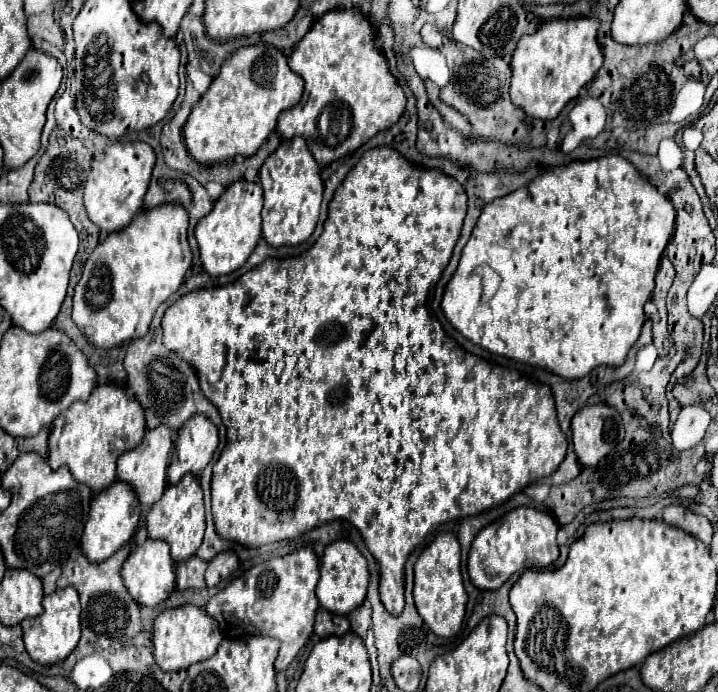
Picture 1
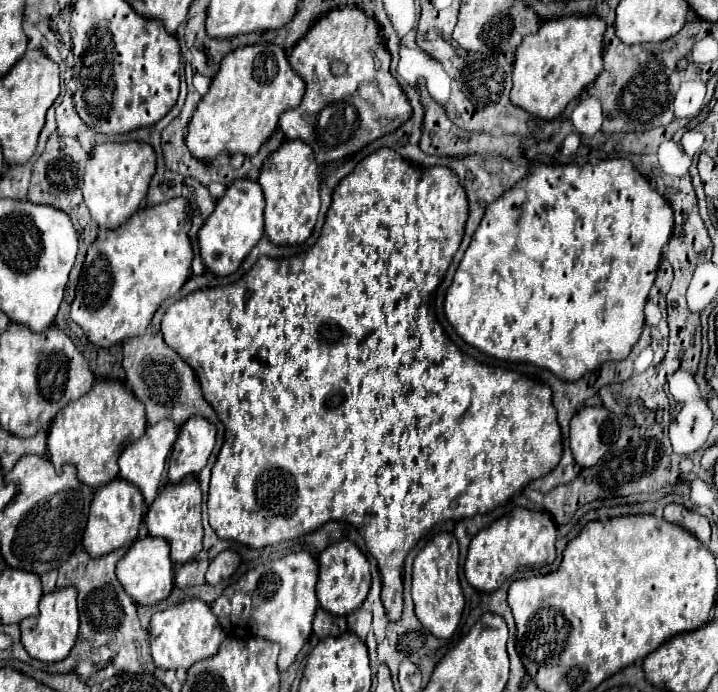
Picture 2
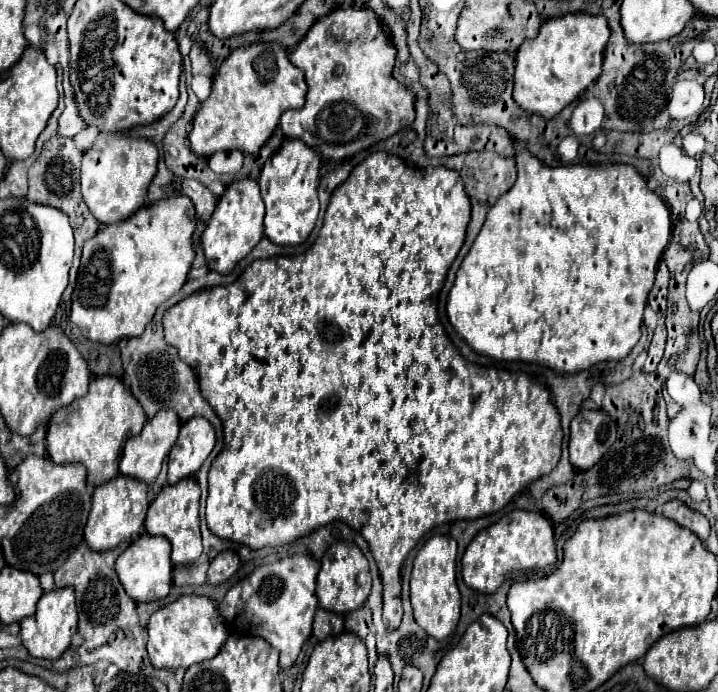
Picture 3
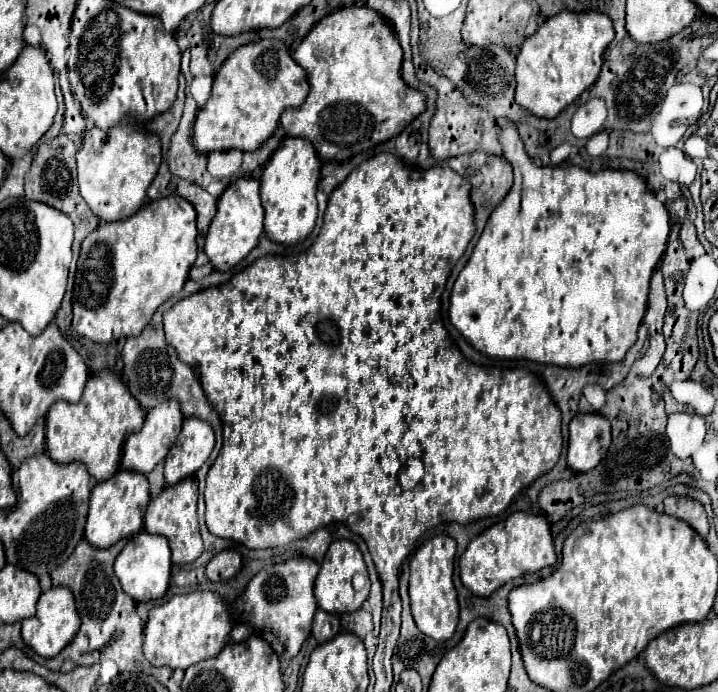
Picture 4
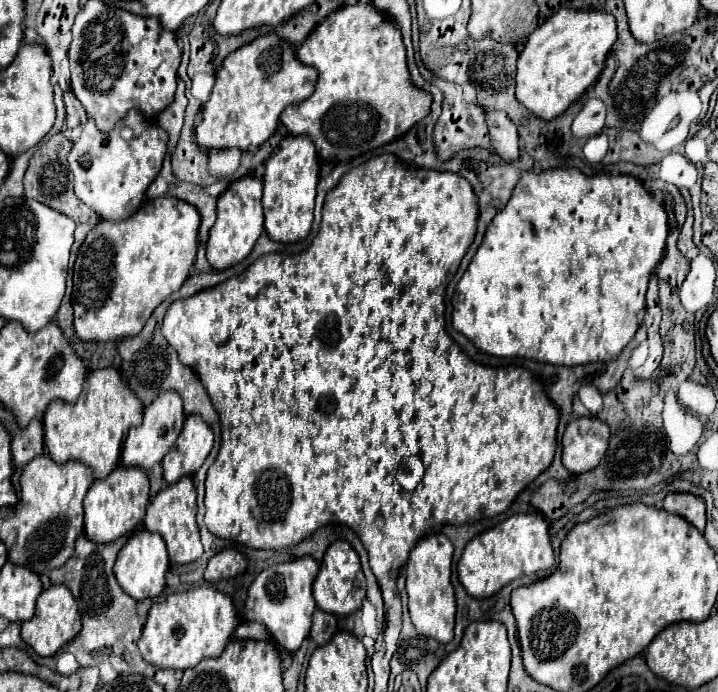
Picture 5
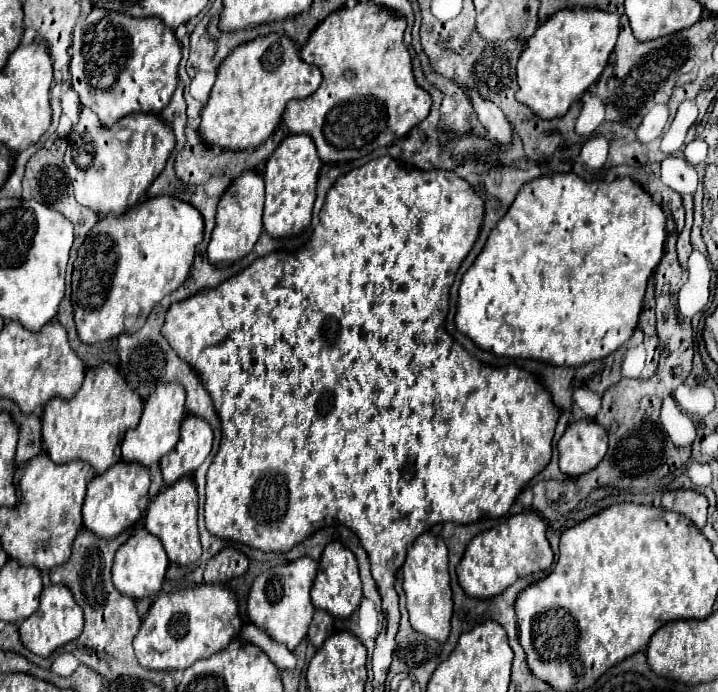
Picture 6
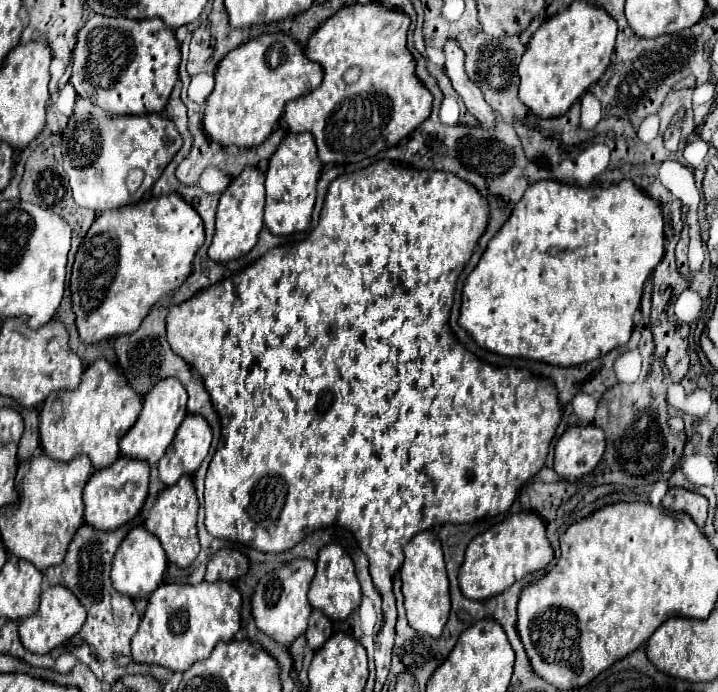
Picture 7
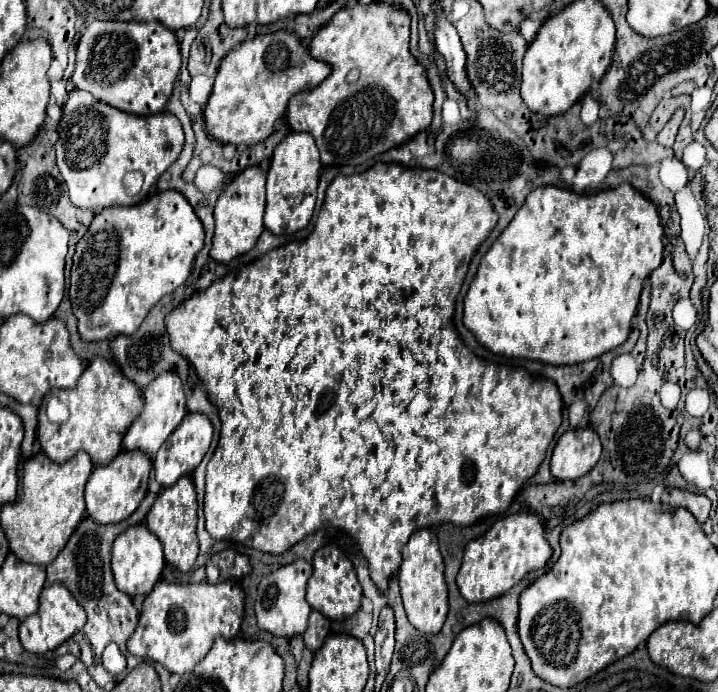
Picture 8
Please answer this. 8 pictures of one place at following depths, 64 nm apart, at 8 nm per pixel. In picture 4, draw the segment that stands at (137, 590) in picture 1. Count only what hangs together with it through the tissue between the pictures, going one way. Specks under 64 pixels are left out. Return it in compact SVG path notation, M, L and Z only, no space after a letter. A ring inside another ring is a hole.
M148 532L136 534L118 554L114 562L114 572L126 590L128 596L132 596L136 602L150 602L158 600L166 594L168 584L170 584L170 546L164 536L152 536Z

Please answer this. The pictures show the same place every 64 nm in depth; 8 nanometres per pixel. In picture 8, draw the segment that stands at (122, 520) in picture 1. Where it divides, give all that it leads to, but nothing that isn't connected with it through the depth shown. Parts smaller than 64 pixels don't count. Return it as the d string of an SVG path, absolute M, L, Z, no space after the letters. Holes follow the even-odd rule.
M120 452L106 466L96 466L92 476L88 478L84 500L86 500L86 516L100 524L116 524L128 518L142 502L148 492L148 474L152 470L152 460L140 452Z

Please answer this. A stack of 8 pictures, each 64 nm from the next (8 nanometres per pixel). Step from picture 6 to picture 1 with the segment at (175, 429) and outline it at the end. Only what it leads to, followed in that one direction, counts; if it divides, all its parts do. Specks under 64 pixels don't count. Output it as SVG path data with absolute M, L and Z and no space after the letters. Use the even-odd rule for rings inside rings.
M158 426L144 434L144 440L130 452L124 452L118 458L118 480L132 486L138 502L142 506L152 506L160 500L166 488L166 468L168 468L168 454L172 448L172 430L166 426Z

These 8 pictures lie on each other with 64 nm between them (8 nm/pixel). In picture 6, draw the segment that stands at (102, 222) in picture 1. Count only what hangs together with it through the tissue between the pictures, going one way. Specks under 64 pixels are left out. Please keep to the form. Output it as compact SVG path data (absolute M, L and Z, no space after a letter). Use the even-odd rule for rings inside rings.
M82 108L78 124L68 136L66 168L74 186L76 200L100 216L124 214L136 206L148 186L164 170L174 148L174 134L168 122L154 114L128 114L114 126L100 126L96 114Z

